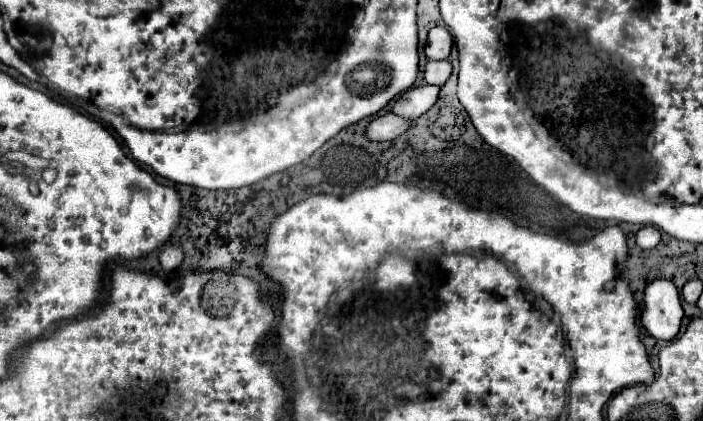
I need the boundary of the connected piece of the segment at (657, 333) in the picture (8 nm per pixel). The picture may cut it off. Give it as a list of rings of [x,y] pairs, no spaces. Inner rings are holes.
[[[657,279],[645,289],[641,323],[655,337],[671,341],[677,337],[683,319],[677,287],[667,279]]]

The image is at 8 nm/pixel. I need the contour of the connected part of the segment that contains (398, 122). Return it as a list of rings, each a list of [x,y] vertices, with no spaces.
[[[387,113],[383,117],[377,117],[373,119],[367,129],[365,129],[365,137],[369,141],[391,141],[395,137],[399,137],[405,129],[409,127],[409,121],[393,115],[393,113]]]

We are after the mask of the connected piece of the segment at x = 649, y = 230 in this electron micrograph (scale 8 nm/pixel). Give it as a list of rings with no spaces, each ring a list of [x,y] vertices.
[[[641,227],[639,233],[635,235],[635,241],[641,249],[653,249],[661,241],[661,235],[655,227]]]

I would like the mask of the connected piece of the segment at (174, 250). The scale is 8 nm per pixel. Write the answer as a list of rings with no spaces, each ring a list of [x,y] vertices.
[[[167,245],[167,247],[161,251],[159,259],[161,259],[161,267],[163,267],[165,271],[175,273],[175,271],[179,271],[181,265],[183,265],[183,249],[177,247],[177,245]]]

